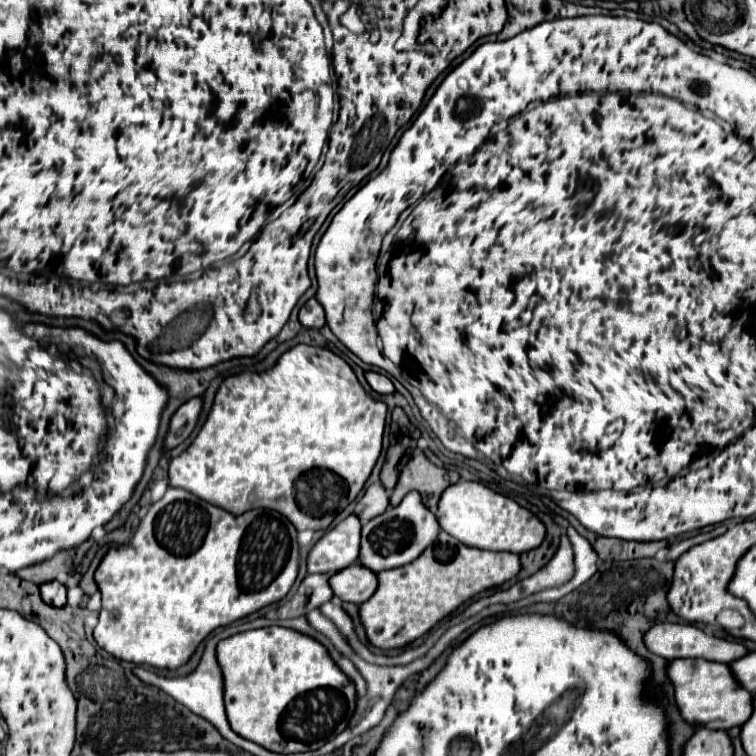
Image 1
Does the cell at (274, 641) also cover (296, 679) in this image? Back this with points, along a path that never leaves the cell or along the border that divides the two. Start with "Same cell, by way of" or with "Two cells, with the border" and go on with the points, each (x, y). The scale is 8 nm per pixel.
Same cell, by way of (293, 674)

